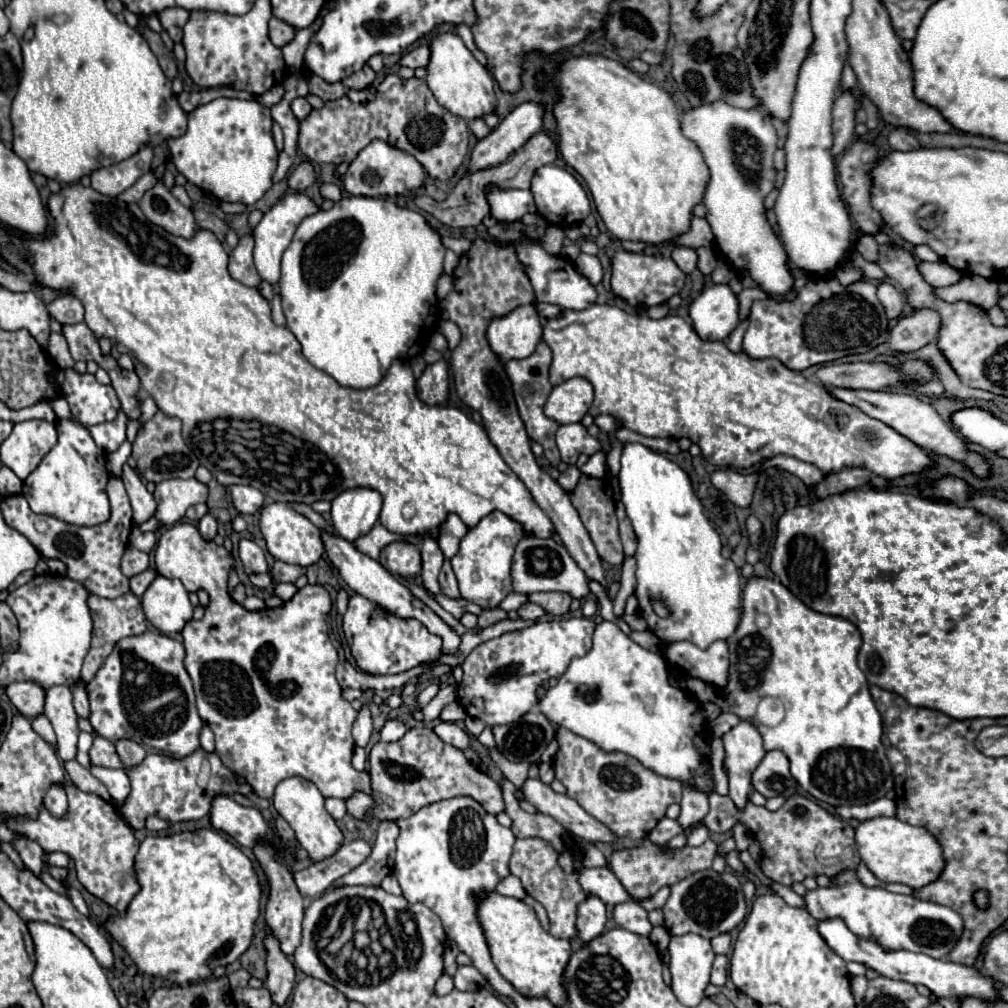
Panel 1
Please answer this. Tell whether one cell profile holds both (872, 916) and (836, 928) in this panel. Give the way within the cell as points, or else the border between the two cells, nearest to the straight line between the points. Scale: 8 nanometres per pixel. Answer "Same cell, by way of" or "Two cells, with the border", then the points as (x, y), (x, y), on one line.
Two cells, with the border (818, 921), (839, 917), (846, 922), (848, 929), (858, 937), (879, 941), (880, 945), (883, 945), (887, 950), (914, 952)

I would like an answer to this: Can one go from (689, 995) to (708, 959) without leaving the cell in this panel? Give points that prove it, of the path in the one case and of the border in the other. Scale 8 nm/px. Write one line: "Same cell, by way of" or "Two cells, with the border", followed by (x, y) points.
Same cell, by way of (686, 987)

